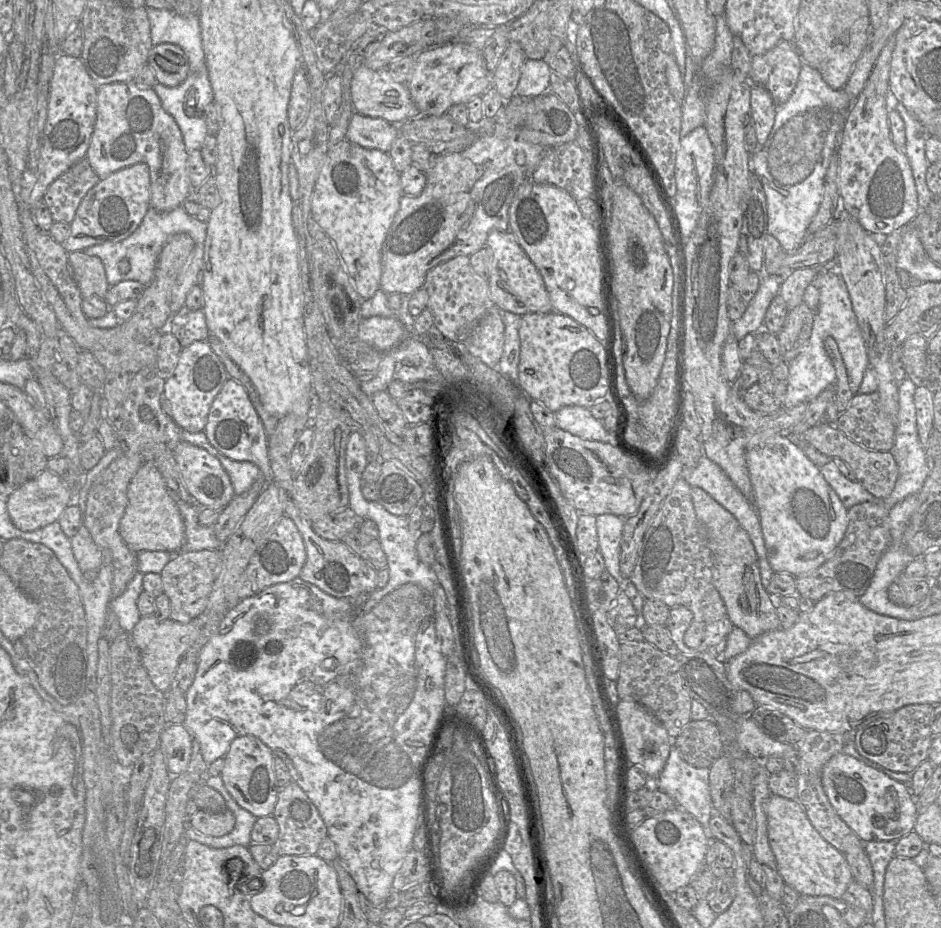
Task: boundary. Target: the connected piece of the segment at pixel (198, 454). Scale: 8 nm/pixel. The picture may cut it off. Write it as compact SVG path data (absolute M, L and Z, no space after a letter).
M181 441L174 457L187 491L201 508L222 510L235 497L226 470L206 450Z

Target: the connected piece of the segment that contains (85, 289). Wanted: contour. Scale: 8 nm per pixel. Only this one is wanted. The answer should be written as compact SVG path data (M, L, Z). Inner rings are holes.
M74 251L68 253L68 262L83 300L91 297L104 299L110 286L101 260L84 251Z

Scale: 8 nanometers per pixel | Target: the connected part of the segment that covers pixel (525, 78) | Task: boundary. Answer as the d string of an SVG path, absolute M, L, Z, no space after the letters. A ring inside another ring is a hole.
M527 59L515 89L519 97L537 97L550 90L551 69L543 60Z

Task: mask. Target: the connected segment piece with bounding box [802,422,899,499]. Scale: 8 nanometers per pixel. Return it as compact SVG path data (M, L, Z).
M820 422L802 434L803 440L820 453L831 458L838 457L854 471L856 481L877 499L887 498L893 491L898 479L898 465L891 452L880 452L864 448L849 439L833 424Z

